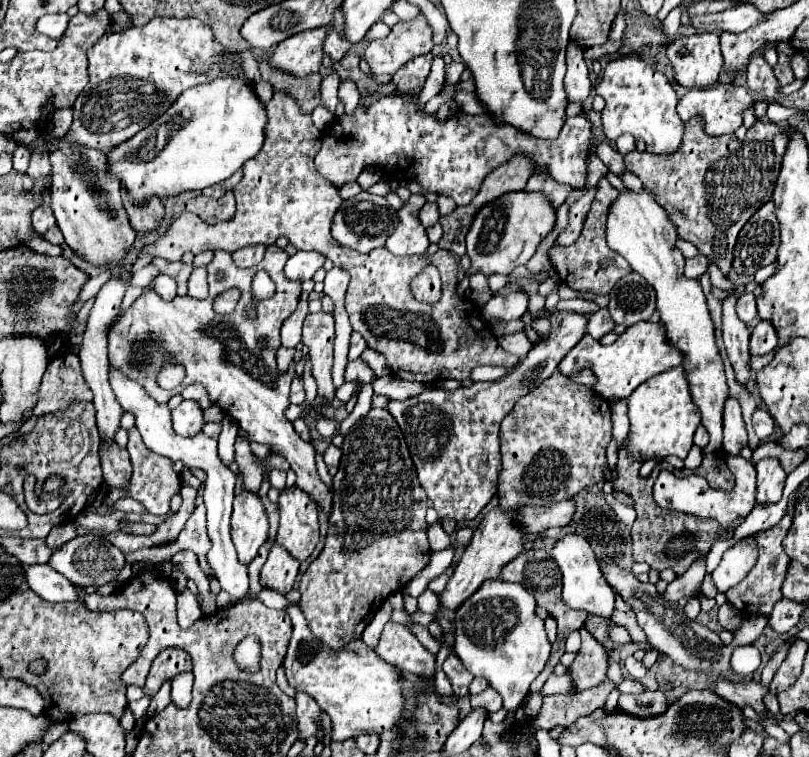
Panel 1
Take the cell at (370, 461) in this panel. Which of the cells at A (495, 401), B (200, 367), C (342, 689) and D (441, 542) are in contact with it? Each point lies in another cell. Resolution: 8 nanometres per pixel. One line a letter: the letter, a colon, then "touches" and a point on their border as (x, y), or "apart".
A: touches (410, 454)
B: touches (332, 501)
C: touches (316, 638)
D: touches (427, 539)

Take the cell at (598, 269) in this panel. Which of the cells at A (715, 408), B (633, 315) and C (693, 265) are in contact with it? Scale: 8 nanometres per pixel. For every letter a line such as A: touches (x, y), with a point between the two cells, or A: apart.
A: touches (605, 237)
B: touches (617, 281)
C: apart

